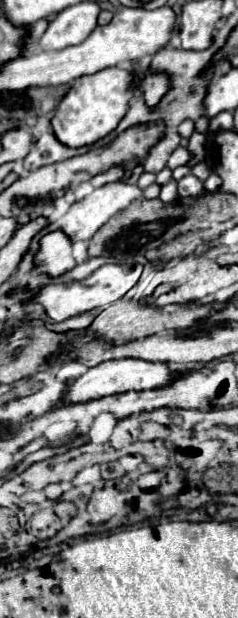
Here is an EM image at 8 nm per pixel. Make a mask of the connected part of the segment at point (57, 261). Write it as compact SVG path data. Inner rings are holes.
M61 229L49 231L39 239L39 249L33 255L33 265L39 275L57 279L71 271L77 261L73 257L73 241Z

